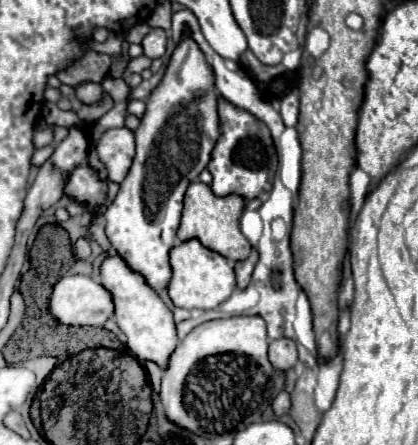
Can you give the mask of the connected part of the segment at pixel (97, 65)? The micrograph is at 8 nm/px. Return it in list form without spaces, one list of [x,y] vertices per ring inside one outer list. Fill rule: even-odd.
[[[89,50],[79,64],[73,64],[71,68],[57,74],[57,78],[67,86],[79,86],[85,82],[101,82],[109,74],[111,58],[107,54],[99,54],[95,50]]]

